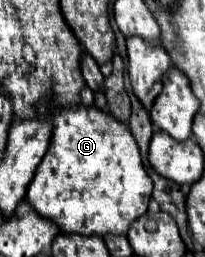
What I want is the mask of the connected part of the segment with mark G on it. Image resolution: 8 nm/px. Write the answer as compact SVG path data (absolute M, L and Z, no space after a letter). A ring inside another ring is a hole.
M74 105L56 113L50 147L42 163L38 165L36 175L28 185L28 193L26 193L26 199L40 215L52 219L64 233L126 235L130 221L138 219L142 213L148 211L150 195L152 195L152 179L148 177L142 165L136 139L132 137L130 129L124 123L120 123L110 113L94 105L92 107Z

